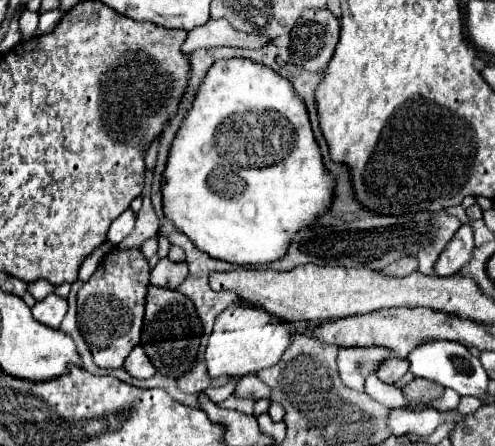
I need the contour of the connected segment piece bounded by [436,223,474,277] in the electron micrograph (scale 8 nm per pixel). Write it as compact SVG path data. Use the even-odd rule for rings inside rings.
M466 223L458 229L458 233L452 237L448 247L440 255L440 259L436 263L436 273L440 277L460 273L460 269L466 263L470 263L472 251L474 251L474 233L472 233L470 223Z

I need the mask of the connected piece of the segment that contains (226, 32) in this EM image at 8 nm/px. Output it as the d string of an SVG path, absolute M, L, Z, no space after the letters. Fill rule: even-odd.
M226 19L208 21L206 25L194 27L188 33L188 39L182 45L184 53L192 53L200 47L218 47L218 45L232 45L232 47L250 47L258 49L260 45L268 43L270 39L264 35L246 35L236 31Z

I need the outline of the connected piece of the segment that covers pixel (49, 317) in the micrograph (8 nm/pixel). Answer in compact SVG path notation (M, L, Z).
M48 295L46 299L38 301L34 307L32 307L32 315L36 321L52 327L52 329L58 329L64 315L66 315L66 309L68 309L68 303L66 299L58 297L58 295Z

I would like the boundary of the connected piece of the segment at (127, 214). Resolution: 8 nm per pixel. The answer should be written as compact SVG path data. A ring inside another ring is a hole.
M126 209L126 211L110 225L110 229L108 229L108 239L106 239L106 241L118 245L120 241L124 241L124 239L132 233L134 225L136 225L134 213L132 213L132 209Z

